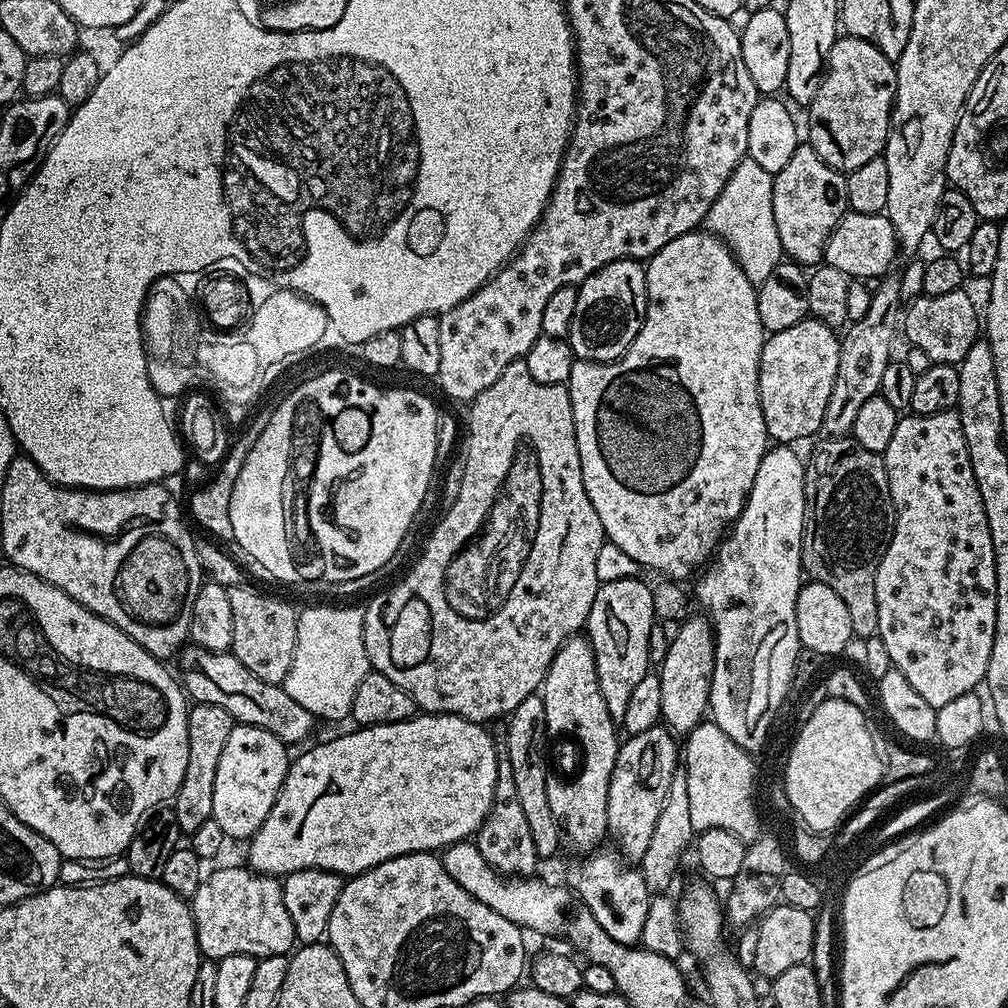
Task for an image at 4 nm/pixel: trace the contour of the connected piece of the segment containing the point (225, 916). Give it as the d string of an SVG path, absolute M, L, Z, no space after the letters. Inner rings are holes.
M247 866L209 871L190 901L201 957L217 961L230 954L263 958L291 953L297 939L282 898L283 889L277 877L254 872Z

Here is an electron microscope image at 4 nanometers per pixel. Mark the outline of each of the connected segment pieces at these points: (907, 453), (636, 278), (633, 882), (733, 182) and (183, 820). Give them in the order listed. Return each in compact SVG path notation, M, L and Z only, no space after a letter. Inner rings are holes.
M955 410L946 412L935 412L929 416L918 416L915 414L904 414L899 417L894 426L894 434L890 437L890 446L886 446L886 450L882 454L884 465L886 466L886 474L890 482L890 494L892 495L892 505L896 511L896 525L894 526L894 534L890 538L890 542L886 546L886 554L882 554L882 562L878 562L878 574L874 578L874 594L878 597L878 630L876 635L882 638L882 642L886 645L886 654L890 654L890 662L893 668L899 670L902 678L906 678L906 682L910 682L910 686L914 686L914 694L919 694L925 702L930 702L932 708L938 709L946 706L946 702L951 702L954 698L962 698L962 694L967 692L976 692L977 689L985 683L988 675L988 663L990 662L990 650L994 646L994 626L996 625L996 555L994 554L994 542L990 542L990 526L986 522L986 510L982 506L982 494L978 494L978 482L974 482L974 470L970 462L970 454L966 450L966 438L962 434L962 422L960 414Z
M615 260L590 274L576 288L578 307L567 334L572 355L580 362L620 359L634 342L648 305L645 265L639 260Z
M593 851L580 858L577 864L569 866L567 887L575 895L576 892L580 895L579 903L588 908L590 914L594 914L598 926L602 926L602 930L606 930L606 934L610 934L614 942L622 942L629 946L639 945L651 904L644 873L639 867L633 866L617 855L615 851L612 851L613 853L600 851Z
M747 158L740 160L706 217L707 231L727 244L742 266L746 278L757 286L766 282L767 276L772 273L774 266L782 263L784 256L778 226L774 226L773 179L773 173L762 170L758 162Z
M193 703L188 710L188 757L186 774L182 774L182 786L178 786L174 797L174 811L181 833L191 834L212 819L214 810L214 778L218 774L218 758L226 747L226 738L234 721L222 706Z

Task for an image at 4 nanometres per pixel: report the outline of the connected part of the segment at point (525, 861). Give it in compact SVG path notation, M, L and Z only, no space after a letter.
M504 758L498 766L496 779L496 801L490 806L488 817L482 822L480 831L474 837L477 850L486 858L501 876L505 878L532 878L537 875L538 857L534 850L534 837L530 835L530 825L518 803L514 790L514 774L510 770L510 762Z

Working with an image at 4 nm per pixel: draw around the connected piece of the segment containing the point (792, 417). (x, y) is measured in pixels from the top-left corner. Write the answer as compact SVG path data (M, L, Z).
M806 318L765 339L760 355L758 394L769 437L784 446L818 433L824 426L826 404L838 374L841 337L821 320Z

